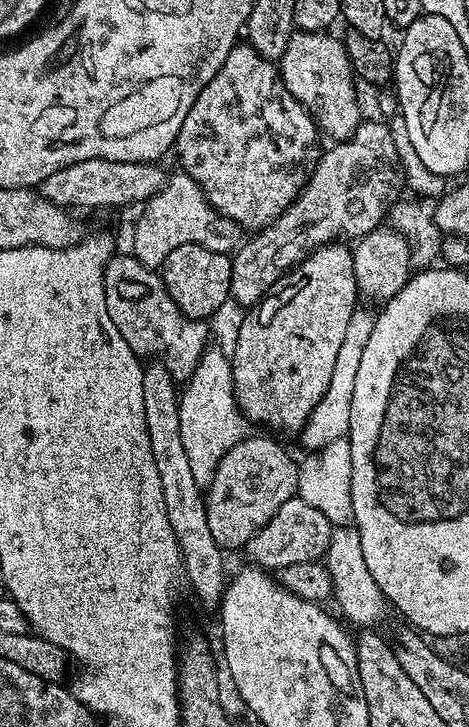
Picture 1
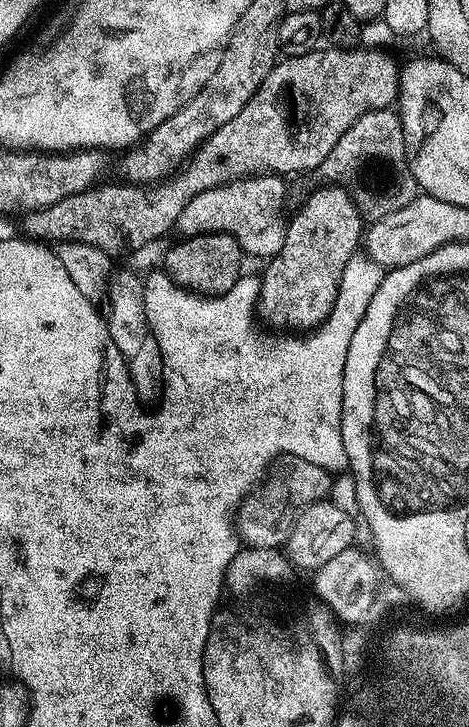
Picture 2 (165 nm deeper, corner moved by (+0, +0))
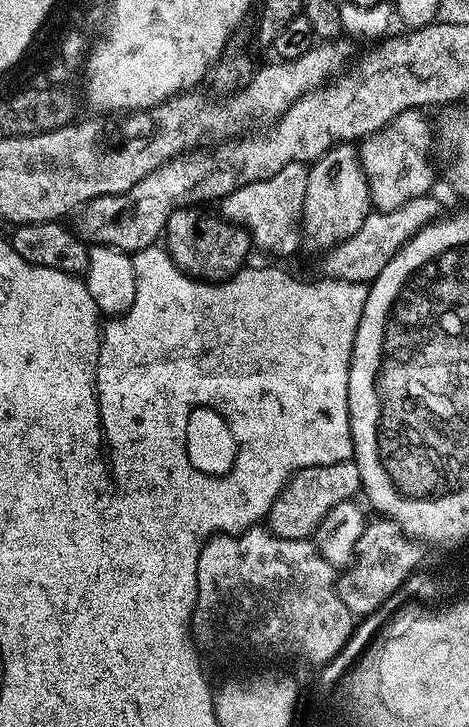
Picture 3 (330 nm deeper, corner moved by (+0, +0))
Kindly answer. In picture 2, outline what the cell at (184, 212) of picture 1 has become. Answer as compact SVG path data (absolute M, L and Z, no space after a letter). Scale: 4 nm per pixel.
M257 174L242 180L231 180L228 184L202 190L190 202L178 218L175 226L181 237L201 236L202 234L230 234L240 244L240 251L252 256L271 258L282 250L286 231L284 216L284 184L279 175Z

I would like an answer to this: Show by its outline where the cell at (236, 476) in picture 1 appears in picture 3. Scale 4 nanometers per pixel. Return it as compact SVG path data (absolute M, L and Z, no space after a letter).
M355 459L334 462L330 466L310 466L295 472L287 486L278 494L266 517L267 527L276 536L291 540L307 540L316 531L316 527L338 506L338 502L353 499L361 491L360 471Z

